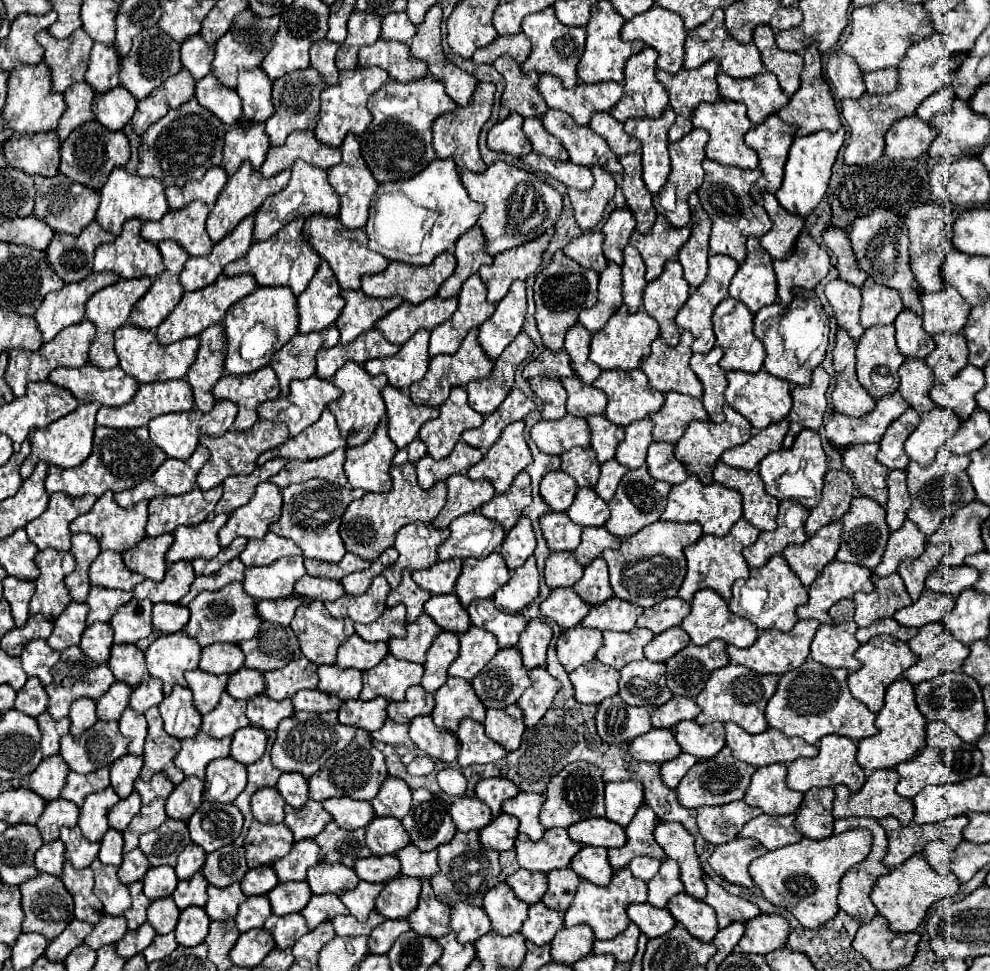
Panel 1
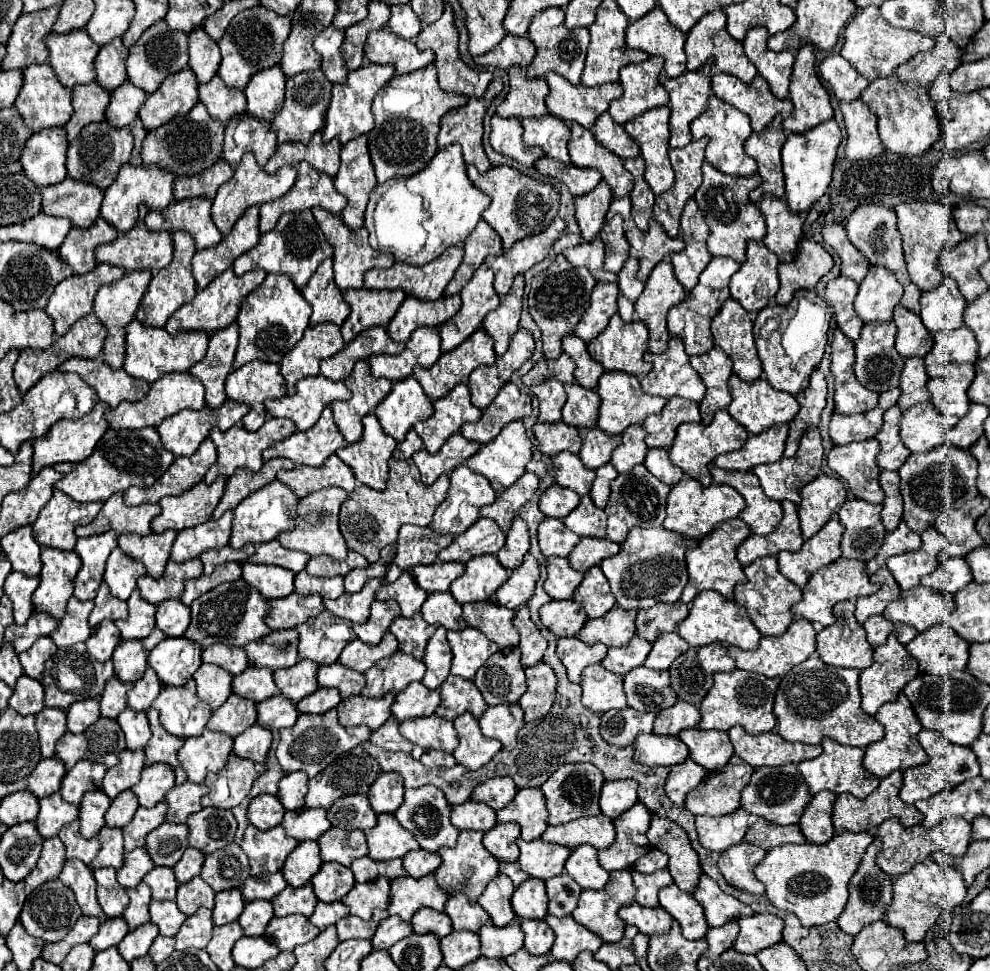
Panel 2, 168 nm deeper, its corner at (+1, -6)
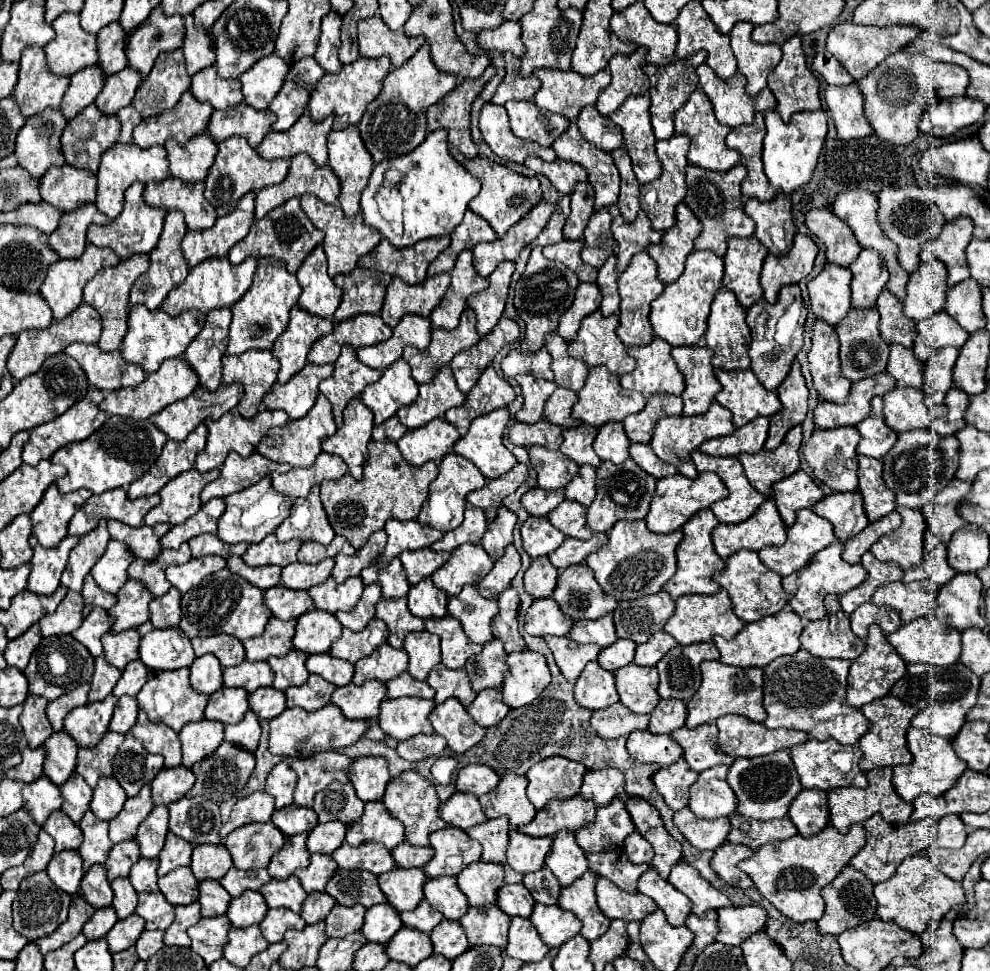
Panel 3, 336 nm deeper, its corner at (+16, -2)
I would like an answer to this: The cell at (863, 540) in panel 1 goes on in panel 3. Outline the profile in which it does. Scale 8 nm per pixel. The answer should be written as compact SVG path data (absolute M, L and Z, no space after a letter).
M858 491L852 493L832 493L818 501L812 511L820 517L826 517L834 525L836 537L844 543L852 535L858 535L860 529L868 525L868 517L864 515L862 497Z

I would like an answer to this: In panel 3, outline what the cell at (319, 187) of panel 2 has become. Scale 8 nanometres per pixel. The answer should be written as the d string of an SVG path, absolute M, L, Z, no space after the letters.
M300 153L300 155L294 155L290 159L290 171L286 175L286 179L278 185L270 185L270 187L264 187L258 191L256 195L256 219L262 219L266 213L270 213L272 209L276 209L278 205L286 203L288 199L292 197L302 197L306 193L312 193L316 195L320 201L324 203L338 203L338 195L340 195L340 181L336 179L334 171L330 167L320 167L316 165L306 153Z

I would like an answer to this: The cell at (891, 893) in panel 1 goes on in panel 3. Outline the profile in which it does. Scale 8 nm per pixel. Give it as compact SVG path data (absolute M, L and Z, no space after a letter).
M924 855L906 857L898 865L894 877L874 885L874 895L878 899L878 917L882 921L896 921L900 927L906 927L908 931L918 935L926 931L926 925L932 919L932 913L938 911L938 923L940 923L952 907L966 905L962 885L948 879L944 873L940 873L936 865Z

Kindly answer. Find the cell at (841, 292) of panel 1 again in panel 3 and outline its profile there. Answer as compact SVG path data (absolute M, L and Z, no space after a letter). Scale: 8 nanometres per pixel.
M826 263L822 273L808 281L810 307L818 319L836 325L850 309L852 271L842 265Z

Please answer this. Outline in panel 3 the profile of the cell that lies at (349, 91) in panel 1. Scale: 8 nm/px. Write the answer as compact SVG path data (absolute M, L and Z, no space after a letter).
M358 57L354 63L342 65L340 73L326 73L314 87L314 91L310 93L310 101L308 101L308 111L312 115L312 119L322 121L324 117L328 117L330 113L334 113L334 129L344 129L350 125L356 125L362 115L364 109L370 101L376 99L376 95L380 93L382 81L384 77L390 73L390 59L388 57L380 57L380 59L368 59L368 57Z

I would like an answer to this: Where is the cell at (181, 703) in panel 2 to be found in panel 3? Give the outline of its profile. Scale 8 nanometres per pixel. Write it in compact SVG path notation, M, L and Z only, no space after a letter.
M188 667L176 669L176 671L150 671L148 683L142 687L142 691L136 695L138 707L146 711L146 715L152 721L162 721L174 731L180 731L188 721L200 721L204 719L204 707L208 703L208 695L198 693L190 687L188 681Z

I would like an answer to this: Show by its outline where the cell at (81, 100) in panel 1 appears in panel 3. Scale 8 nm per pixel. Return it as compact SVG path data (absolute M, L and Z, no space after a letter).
M90 65L90 67L84 67L82 71L74 73L70 77L70 87L62 99L62 107L60 107L62 115L70 121L84 107L94 103L94 99L98 97L98 93L104 87L104 81L106 81L106 75L100 65Z

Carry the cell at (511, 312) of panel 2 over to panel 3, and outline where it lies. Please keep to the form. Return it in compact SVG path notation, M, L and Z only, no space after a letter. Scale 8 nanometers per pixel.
M502 261L494 273L488 277L490 285L486 291L474 293L468 299L468 305L474 309L476 319L478 319L478 333L486 335L494 323L502 317L506 297L508 297L508 287L510 287L510 277L514 273L516 265L512 261Z

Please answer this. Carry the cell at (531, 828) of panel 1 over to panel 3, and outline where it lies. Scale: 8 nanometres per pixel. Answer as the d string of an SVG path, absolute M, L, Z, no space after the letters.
M510 771L502 775L498 787L480 797L480 805L486 817L494 819L506 815L510 819L510 825L514 827L530 823L536 815L536 809L526 797L526 785L528 779L524 775L516 775Z

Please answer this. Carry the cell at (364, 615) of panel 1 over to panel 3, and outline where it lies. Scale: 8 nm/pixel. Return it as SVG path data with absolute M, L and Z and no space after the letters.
M328 577L324 583L314 585L308 593L316 609L336 613L336 611L352 611L352 605L358 603L362 591L364 591L362 577L348 577L344 583L336 583L332 577Z

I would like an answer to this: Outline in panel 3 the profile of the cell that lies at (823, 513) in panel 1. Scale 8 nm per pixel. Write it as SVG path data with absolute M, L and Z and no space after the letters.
M802 469L772 485L772 499L776 501L778 513L786 527L790 527L796 521L796 509L812 507L822 497L822 489Z

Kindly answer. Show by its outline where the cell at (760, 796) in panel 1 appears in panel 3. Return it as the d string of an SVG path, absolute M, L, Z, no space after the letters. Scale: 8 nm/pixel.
M786 749L770 753L770 755L762 755L762 757L736 759L730 765L726 781L736 793L738 813L748 819L758 819L758 821L786 817L792 799L804 789L798 779L798 773L794 769L794 763L790 759L790 753Z

